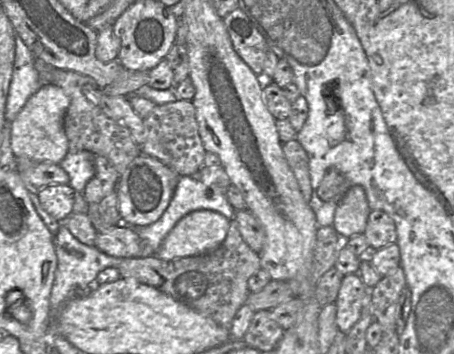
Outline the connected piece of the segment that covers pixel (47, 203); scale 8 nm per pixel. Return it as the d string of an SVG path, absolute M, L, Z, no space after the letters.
M63 184L48 185L37 191L43 209L57 221L72 213L74 194L70 185Z

